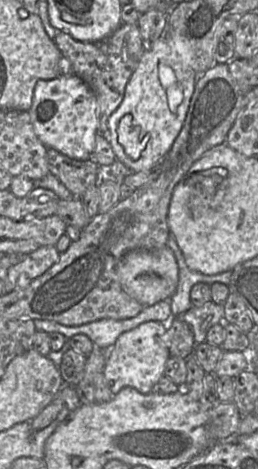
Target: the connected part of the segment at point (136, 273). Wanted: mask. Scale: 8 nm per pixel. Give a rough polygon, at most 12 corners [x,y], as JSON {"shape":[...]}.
{"shape":[[168,246],[136,249],[118,277],[144,306],[172,297],[179,269]]}

